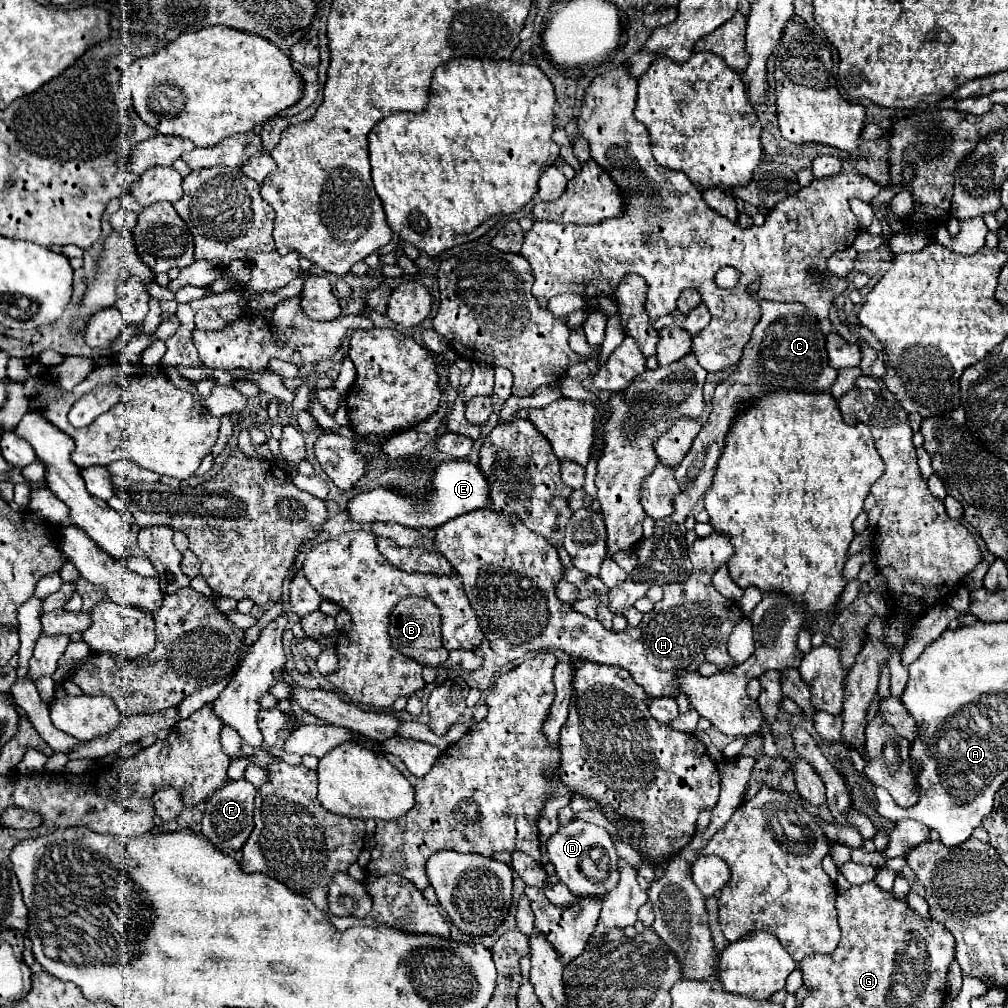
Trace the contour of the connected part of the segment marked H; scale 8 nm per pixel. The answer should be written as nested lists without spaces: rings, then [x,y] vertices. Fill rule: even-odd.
[[[483,508],[481,512],[467,512],[465,516],[457,516],[457,520],[449,520],[439,526],[433,544],[463,578],[465,592],[471,600],[477,620],[481,622],[485,638],[491,642],[491,650],[511,662],[523,658],[529,650],[561,648],[579,660],[593,660],[599,664],[621,666],[629,670],[635,682],[643,686],[651,698],[677,696],[681,692],[681,686],[675,678],[681,676],[681,672],[697,670],[703,662],[711,662],[719,670],[731,670],[733,666],[737,666],[735,660],[729,656],[725,644],[729,640],[731,630],[741,622],[743,612],[739,608],[733,608],[735,604],[721,596],[711,582],[713,572],[717,572],[717,568],[721,564],[727,564],[729,556],[733,556],[733,546],[729,542],[729,536],[725,534],[711,532],[707,538],[699,538],[697,542],[693,542],[689,546],[689,558],[693,562],[691,576],[685,582],[665,584],[663,598],[655,604],[655,608],[643,614],[639,626],[627,626],[623,632],[605,630],[599,620],[583,616],[573,606],[557,598],[555,584],[563,580],[563,566],[559,562],[557,550],[547,544],[543,536],[537,536],[529,528],[525,528],[515,516],[499,516],[491,508]]]

